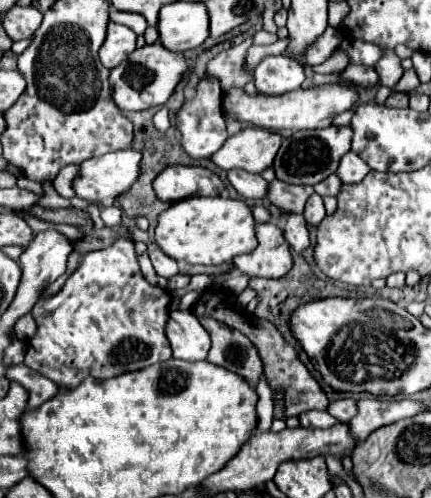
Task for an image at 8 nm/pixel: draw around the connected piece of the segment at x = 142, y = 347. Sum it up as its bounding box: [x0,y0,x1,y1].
[25,239,171,389]

